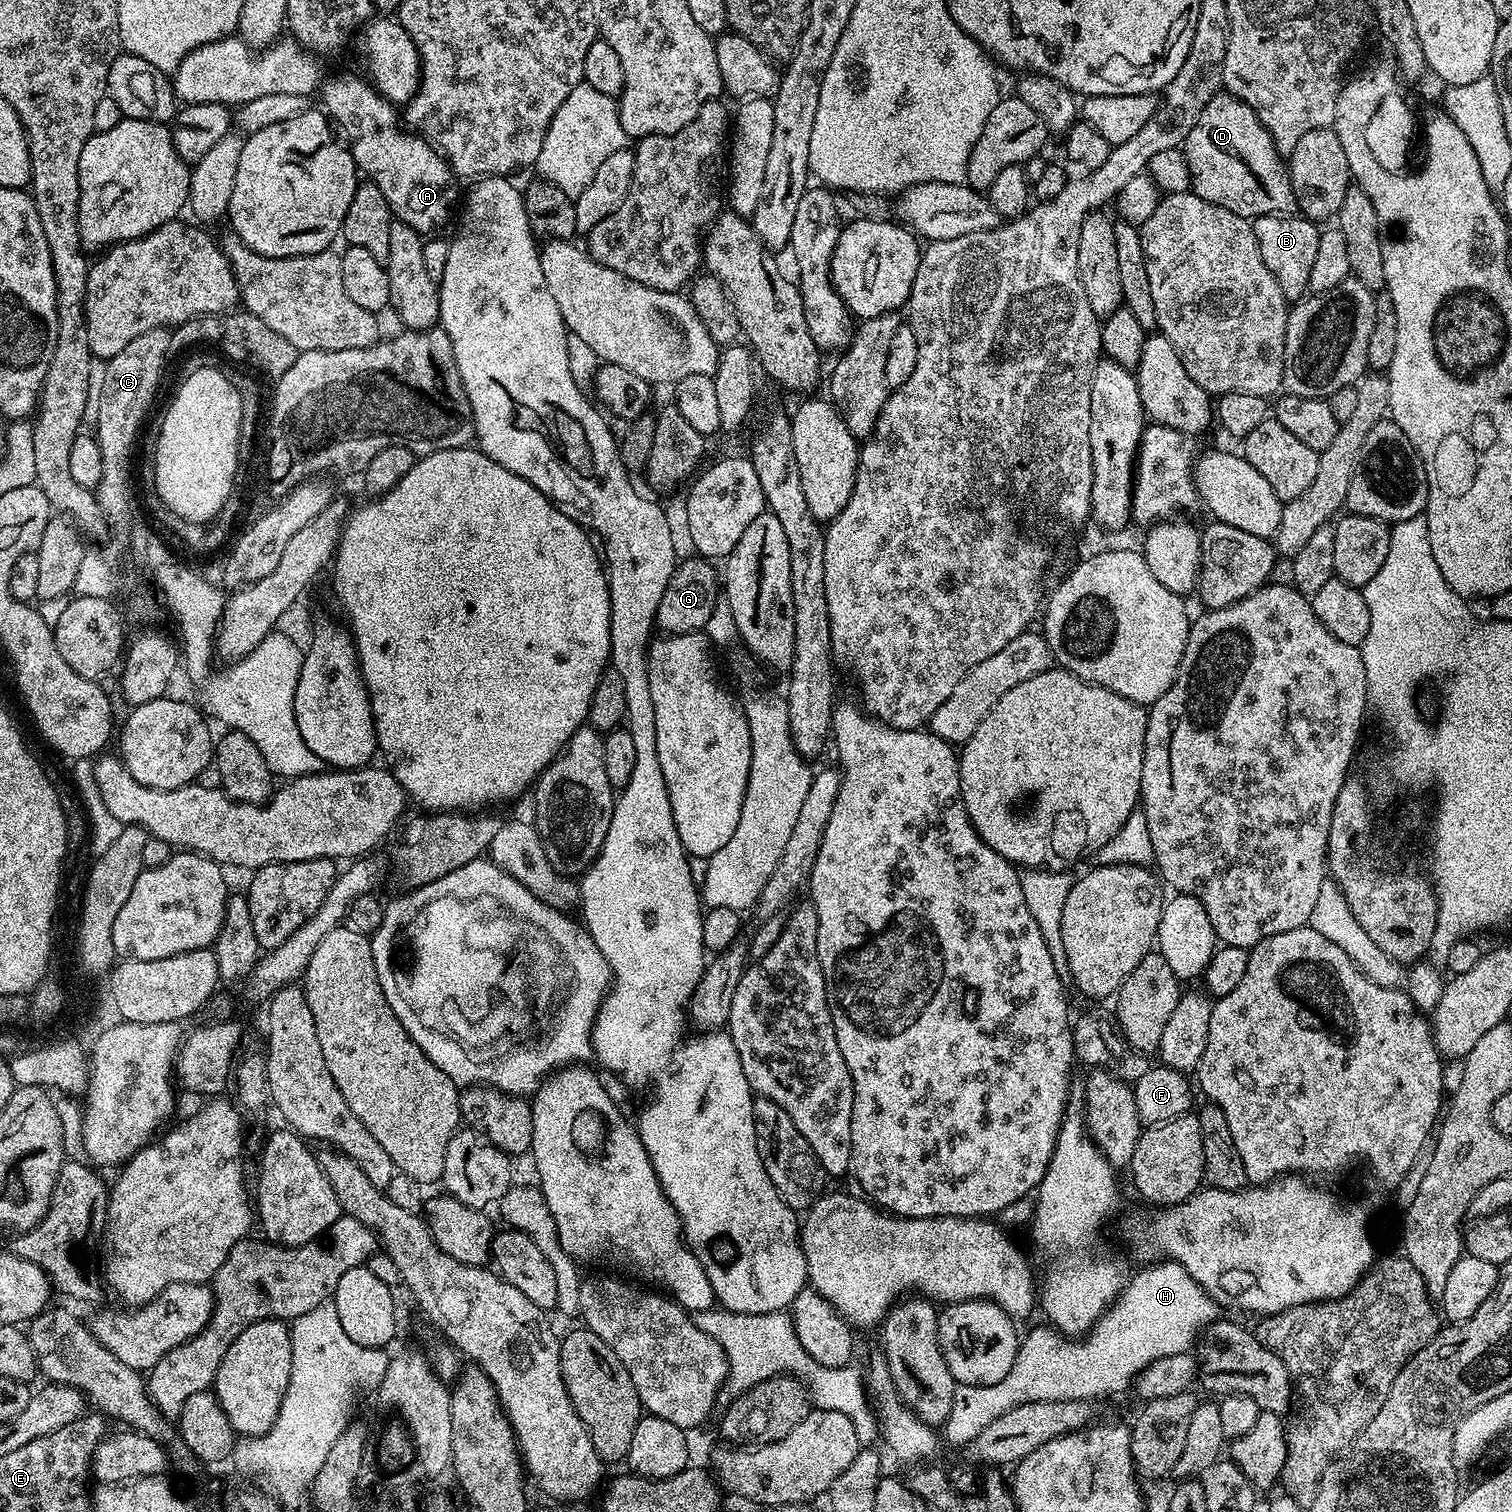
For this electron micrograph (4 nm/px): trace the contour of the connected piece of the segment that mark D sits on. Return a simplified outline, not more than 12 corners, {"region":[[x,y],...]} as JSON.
{"region":[[1221,90],[1182,151],[1198,198],[1249,218],[1288,214],[1285,157]]}

